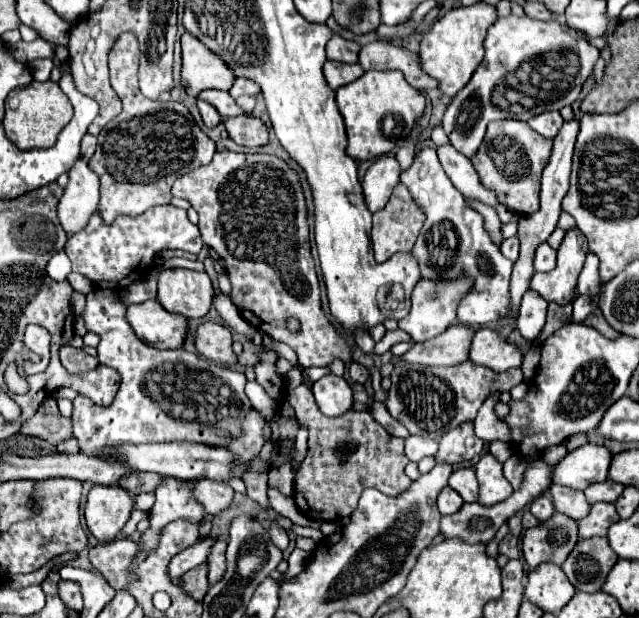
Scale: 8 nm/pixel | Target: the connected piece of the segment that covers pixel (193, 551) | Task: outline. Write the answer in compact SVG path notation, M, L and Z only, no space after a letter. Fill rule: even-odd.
M216 538L198 540L194 546L186 548L186 550L180 552L180 554L176 554L176 556L170 560L170 564L168 564L168 576L170 576L170 580L174 582L178 576L182 576L184 572L188 572L190 568L196 568L198 564L202 564L202 562L206 560L206 556L208 556L214 540L216 540Z

